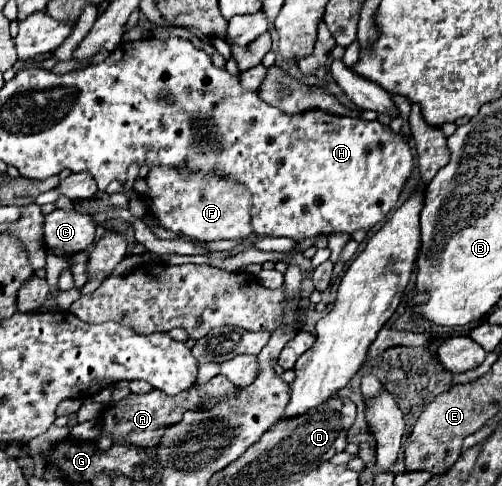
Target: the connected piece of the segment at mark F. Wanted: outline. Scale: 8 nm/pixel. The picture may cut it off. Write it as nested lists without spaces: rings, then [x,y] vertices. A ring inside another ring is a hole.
[[[153,168],[147,176],[149,192],[145,202],[151,214],[171,232],[187,234],[201,242],[213,240],[245,240],[253,234],[251,226],[251,194],[237,182],[217,176],[185,178],[177,168]]]

